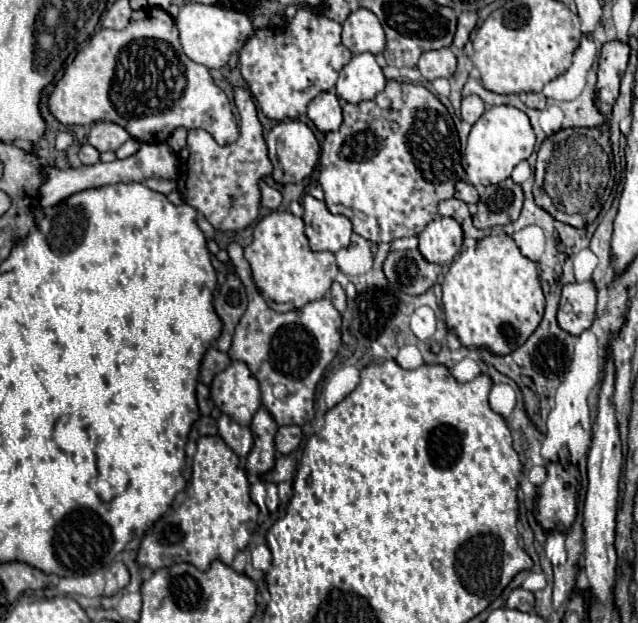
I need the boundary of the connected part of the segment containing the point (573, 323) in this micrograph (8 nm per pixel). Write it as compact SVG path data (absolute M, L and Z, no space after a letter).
M574 282L562 288L558 324L564 332L580 336L596 318L596 288L592 282Z

